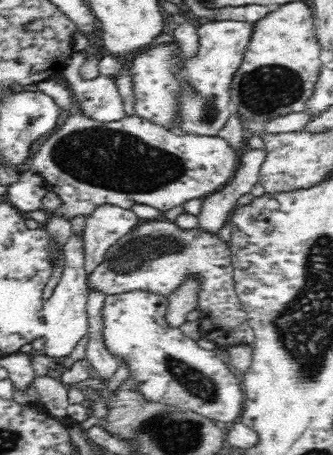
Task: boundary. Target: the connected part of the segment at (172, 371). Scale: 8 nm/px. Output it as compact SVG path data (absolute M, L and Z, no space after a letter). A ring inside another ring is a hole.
M150 291L106 295L101 320L102 341L111 355L127 362L129 374L139 382L146 400L189 410L221 423L234 422L245 398L241 379L214 350L203 350L166 321L169 300Z

